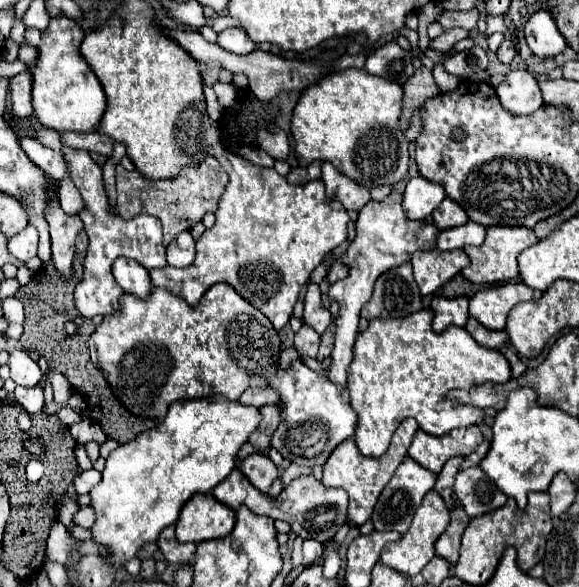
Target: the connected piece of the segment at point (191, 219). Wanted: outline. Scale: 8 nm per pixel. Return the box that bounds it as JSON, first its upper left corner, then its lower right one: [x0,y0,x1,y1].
[116,157,228,245]

